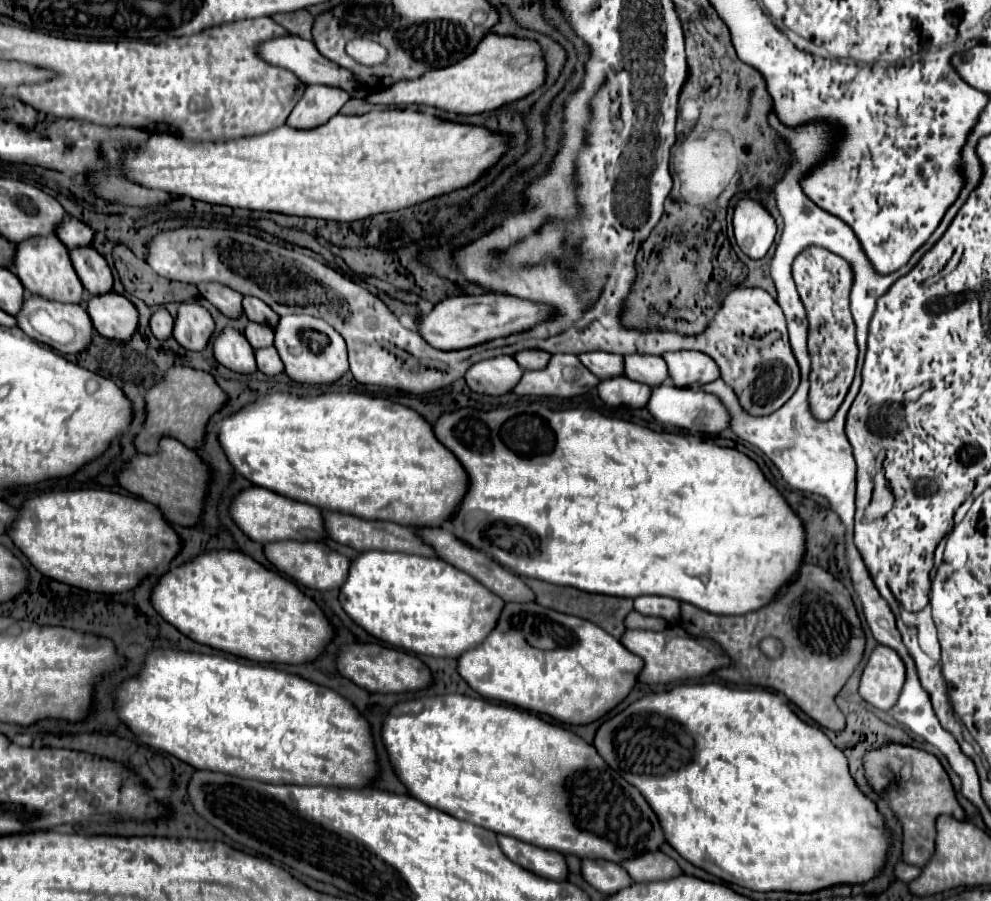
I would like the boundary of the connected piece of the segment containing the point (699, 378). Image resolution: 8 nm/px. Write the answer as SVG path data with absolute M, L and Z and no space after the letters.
M675 351L665 353L663 359L669 367L669 377L677 387L701 389L705 383L711 383L721 377L717 363L697 351Z

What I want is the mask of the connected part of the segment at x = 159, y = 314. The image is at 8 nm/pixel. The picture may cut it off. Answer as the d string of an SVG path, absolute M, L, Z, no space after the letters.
M165 309L155 311L151 317L151 331L157 339L169 339L173 335L173 317Z

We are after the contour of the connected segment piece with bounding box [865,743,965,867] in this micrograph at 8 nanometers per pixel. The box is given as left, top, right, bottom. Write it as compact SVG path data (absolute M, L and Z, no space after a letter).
M885 745L881 751L869 751L865 755L865 773L873 789L889 797L889 803L903 825L903 861L923 867L935 853L935 819L943 813L963 821L965 811L955 797L949 775L939 759L927 751L907 745Z

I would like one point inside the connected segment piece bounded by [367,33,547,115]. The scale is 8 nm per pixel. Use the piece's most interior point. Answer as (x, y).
(504, 69)

